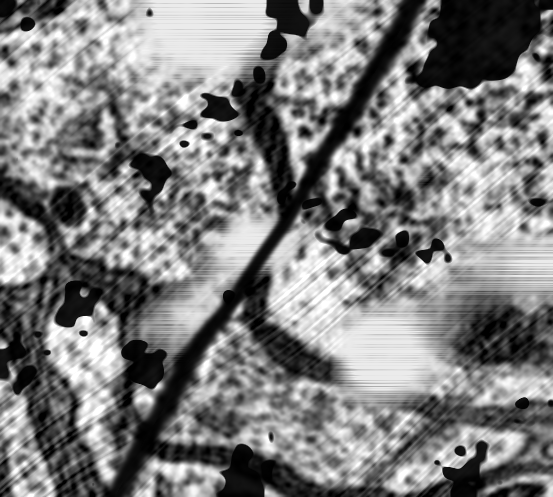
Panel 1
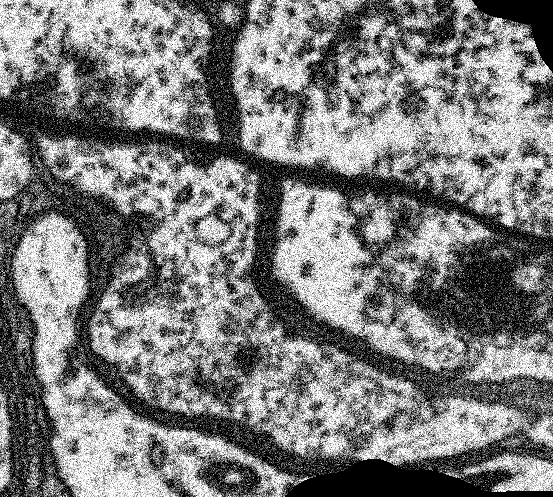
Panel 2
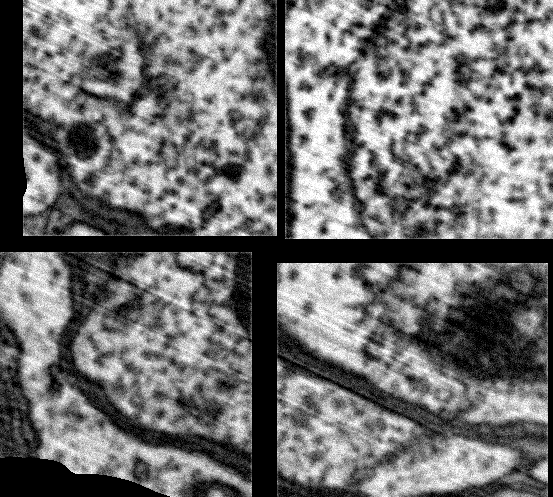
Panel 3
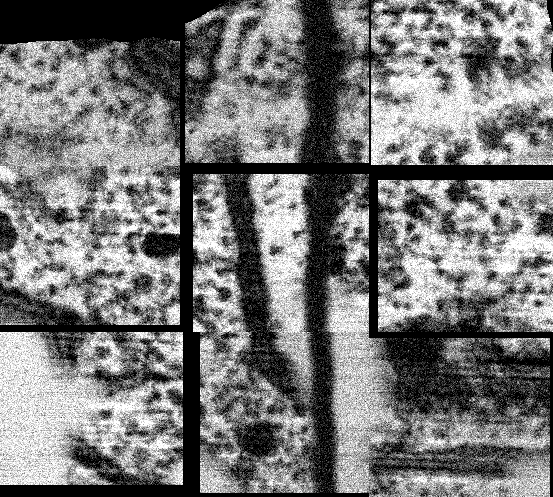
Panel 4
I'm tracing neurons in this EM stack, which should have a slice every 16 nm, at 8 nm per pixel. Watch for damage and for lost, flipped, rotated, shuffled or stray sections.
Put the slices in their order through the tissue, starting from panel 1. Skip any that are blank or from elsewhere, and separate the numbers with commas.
1, 3, 2, 4

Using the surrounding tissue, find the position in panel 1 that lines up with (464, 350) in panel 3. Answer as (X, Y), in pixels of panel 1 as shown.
(466, 335)

